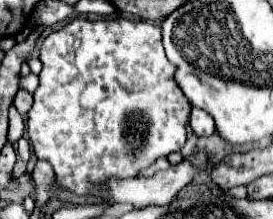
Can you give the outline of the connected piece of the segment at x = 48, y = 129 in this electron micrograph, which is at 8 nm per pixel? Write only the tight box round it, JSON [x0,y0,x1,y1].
[26,17,192,199]

